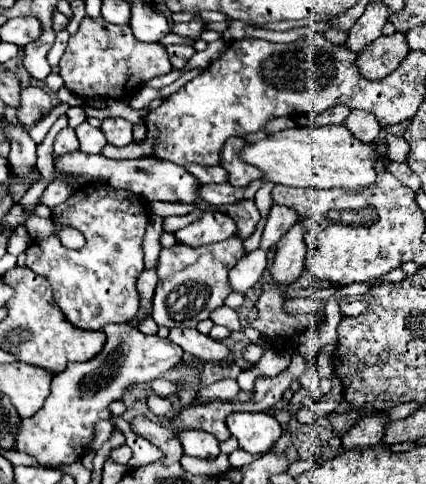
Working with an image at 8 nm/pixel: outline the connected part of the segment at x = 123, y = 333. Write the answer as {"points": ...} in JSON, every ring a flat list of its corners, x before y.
{"points":[[109,324,105,334,107,342,103,352,89,362,69,364,65,372,53,378,51,394,43,408,33,418,21,420,21,436,17,438,19,452,35,456,43,466,61,466,83,458,93,438,93,424,111,416,107,406,119,400,127,386,161,378,183,356,183,350,171,340,145,336,127,324]]}

